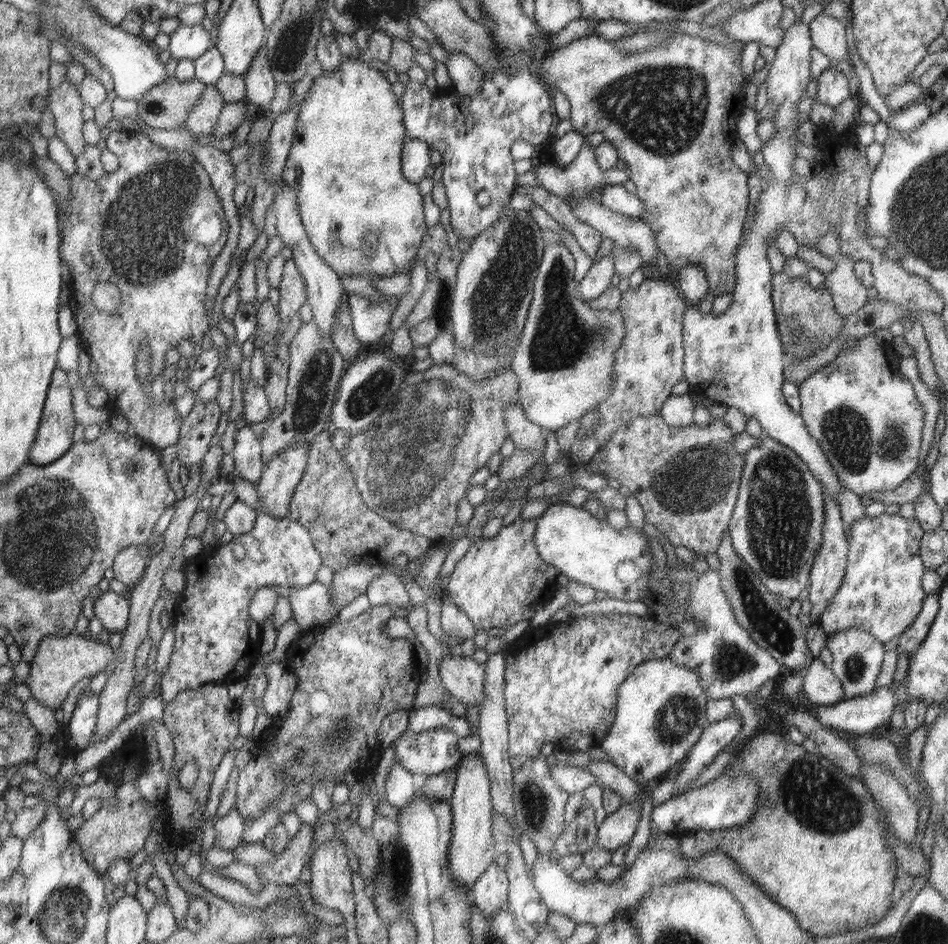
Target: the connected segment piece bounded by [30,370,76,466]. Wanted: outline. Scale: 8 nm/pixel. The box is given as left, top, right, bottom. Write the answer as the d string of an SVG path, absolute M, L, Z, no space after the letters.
M56 370L56 382L51 382L52 394L47 394L48 410L43 410L35 442L32 444L31 464L47 466L62 458L72 446L74 412L72 394L66 371Z

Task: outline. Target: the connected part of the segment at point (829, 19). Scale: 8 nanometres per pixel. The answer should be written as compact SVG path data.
M822 11L808 26L811 26L816 48L828 55L833 64L838 64L840 60L851 60L844 22Z

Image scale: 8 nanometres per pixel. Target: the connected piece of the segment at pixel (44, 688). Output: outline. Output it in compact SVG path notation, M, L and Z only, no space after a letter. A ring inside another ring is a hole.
M68 634L64 638L46 636L30 662L29 676L24 684L30 687L32 698L44 706L59 711L74 685L84 678L93 678L115 659L116 649L82 634Z

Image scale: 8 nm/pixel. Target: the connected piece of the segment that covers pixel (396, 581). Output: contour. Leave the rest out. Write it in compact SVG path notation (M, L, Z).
M392 571L380 573L366 587L366 595L371 606L390 605L397 613L406 612L411 608L410 597L404 583Z

